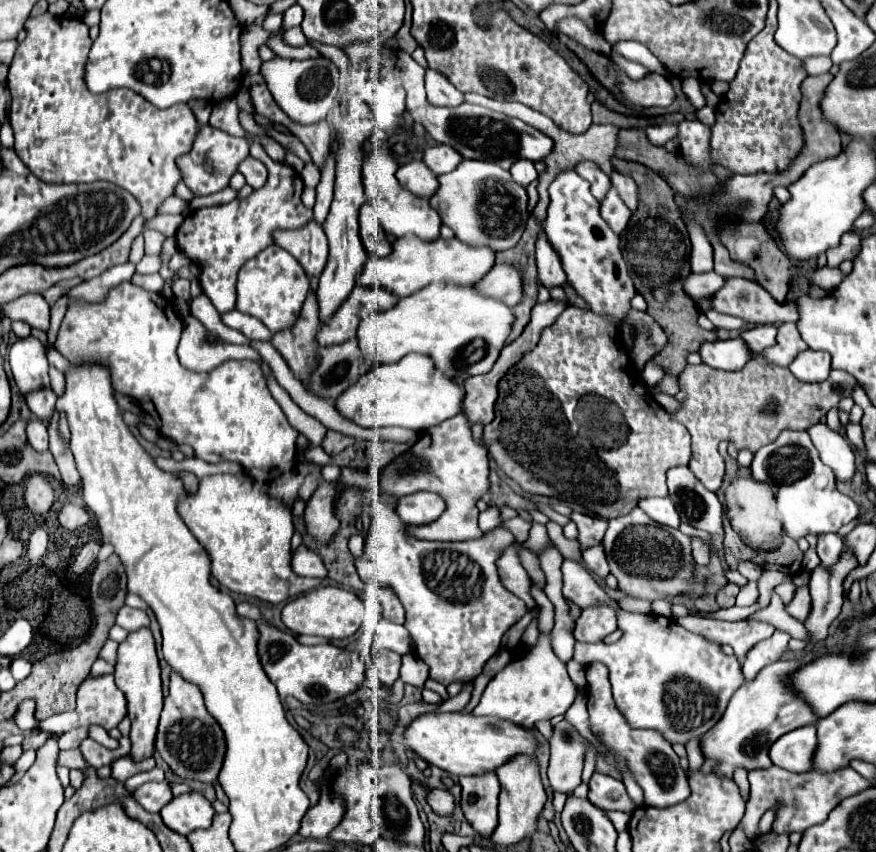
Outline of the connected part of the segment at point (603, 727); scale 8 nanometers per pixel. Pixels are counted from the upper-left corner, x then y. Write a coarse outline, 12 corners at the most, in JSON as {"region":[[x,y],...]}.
{"region":[[603,663],[587,667],[591,731],[627,763],[645,803],[691,795],[665,737],[633,729]]}

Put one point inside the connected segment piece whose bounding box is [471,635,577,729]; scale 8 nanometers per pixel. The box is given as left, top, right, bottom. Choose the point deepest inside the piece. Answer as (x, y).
(535, 687)

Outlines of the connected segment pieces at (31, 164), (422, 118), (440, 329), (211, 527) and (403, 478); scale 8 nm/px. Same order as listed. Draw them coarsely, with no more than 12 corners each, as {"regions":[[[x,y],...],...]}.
{"regions":[[[29,17],[15,151],[47,183],[109,181],[143,217],[181,181],[189,105],[85,85],[89,27]],[[397,53],[407,111],[465,159],[509,169],[553,141],[519,119],[463,103],[431,105],[425,69]],[[433,283],[361,321],[375,363],[429,355],[487,373],[515,315],[475,285]],[[247,473],[213,475],[179,513],[233,593],[283,603],[291,509]],[[463,413],[427,429],[381,475],[385,493],[443,495],[417,539],[483,537],[485,447]]]}

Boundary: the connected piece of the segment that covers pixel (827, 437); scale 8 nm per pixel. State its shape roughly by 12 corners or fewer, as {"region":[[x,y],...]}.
{"region":[[825,423],[809,429],[821,461],[835,479],[851,483],[855,455],[849,441]]}

